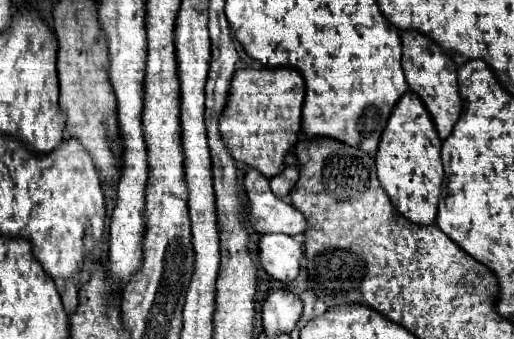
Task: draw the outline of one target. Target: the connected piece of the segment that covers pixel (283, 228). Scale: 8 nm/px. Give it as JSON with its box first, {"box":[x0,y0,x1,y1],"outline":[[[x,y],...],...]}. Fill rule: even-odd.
{"box":[244,168,306,236],"outline":[[[250,168],[244,176],[244,190],[248,196],[248,222],[258,234],[282,232],[296,236],[306,230],[304,216],[282,198],[276,198],[270,190],[268,178]]]}

